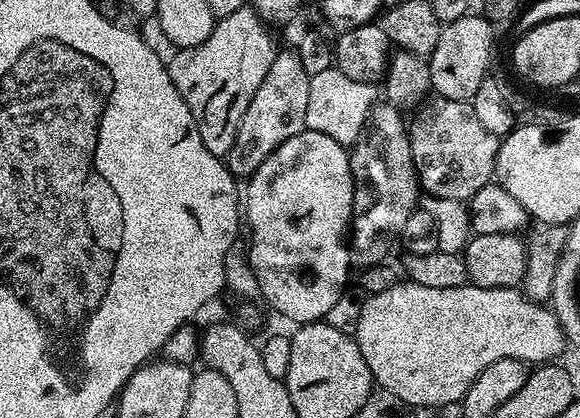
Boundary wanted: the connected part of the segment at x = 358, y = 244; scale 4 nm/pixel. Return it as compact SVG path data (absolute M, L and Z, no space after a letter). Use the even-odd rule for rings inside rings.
M375 103L362 136L350 150L351 174L355 180L349 230L352 266L360 270L388 260L391 244L400 240L405 219L418 206L421 190L411 154L411 138L404 114L394 105Z

